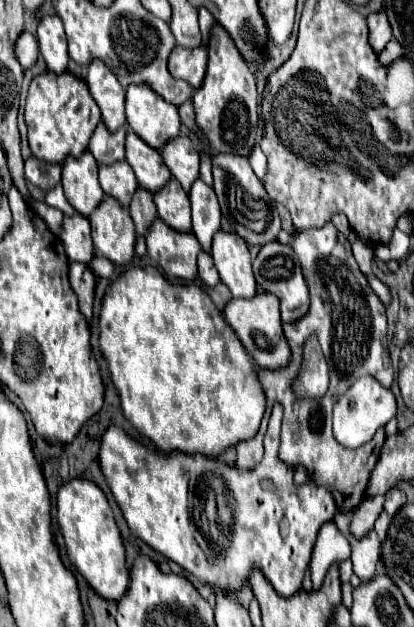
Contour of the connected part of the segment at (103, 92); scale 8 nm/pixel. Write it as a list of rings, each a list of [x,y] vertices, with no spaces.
[[[93,61],[87,73],[87,87],[101,109],[101,121],[109,131],[125,125],[125,89],[101,61]]]

